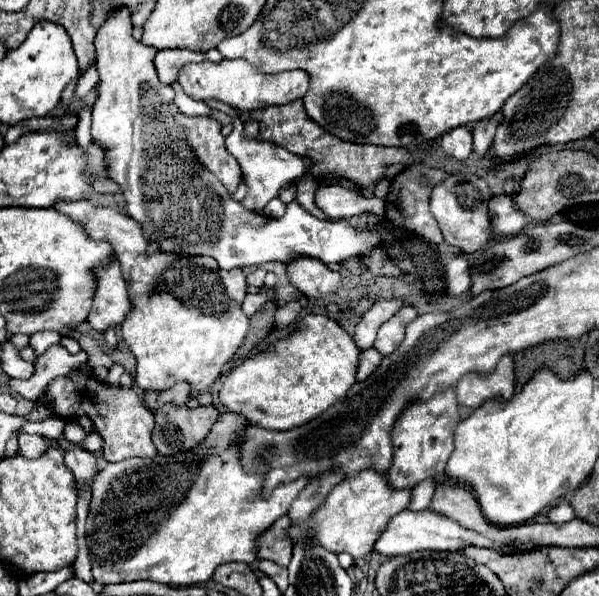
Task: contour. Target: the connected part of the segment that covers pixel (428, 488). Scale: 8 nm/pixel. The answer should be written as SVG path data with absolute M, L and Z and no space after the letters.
M423 480L421 484L415 486L413 498L411 498L411 506L407 506L407 508L413 510L413 512L419 512L419 510L429 508L429 502L431 502L433 492L435 492L435 482L433 480Z

